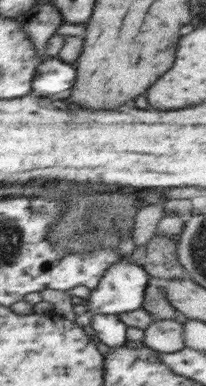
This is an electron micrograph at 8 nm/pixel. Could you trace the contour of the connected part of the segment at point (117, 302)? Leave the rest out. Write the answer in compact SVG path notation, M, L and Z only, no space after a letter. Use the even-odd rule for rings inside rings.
M118 252L118 263L110 265L108 271L100 278L100 283L92 290L88 300L88 310L77 316L78 326L91 325L91 315L93 313L101 314L119 314L130 312L141 308L144 301L145 291L148 284L148 275L140 266L140 262L136 256L120 256Z

